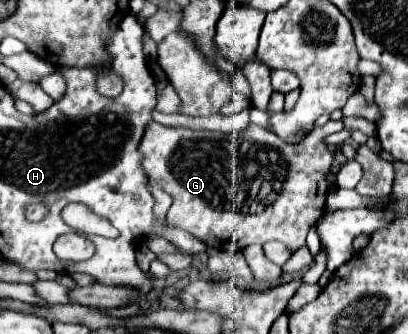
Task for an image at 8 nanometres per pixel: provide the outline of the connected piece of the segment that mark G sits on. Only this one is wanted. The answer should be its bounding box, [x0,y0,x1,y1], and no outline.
[139,119,343,252]

